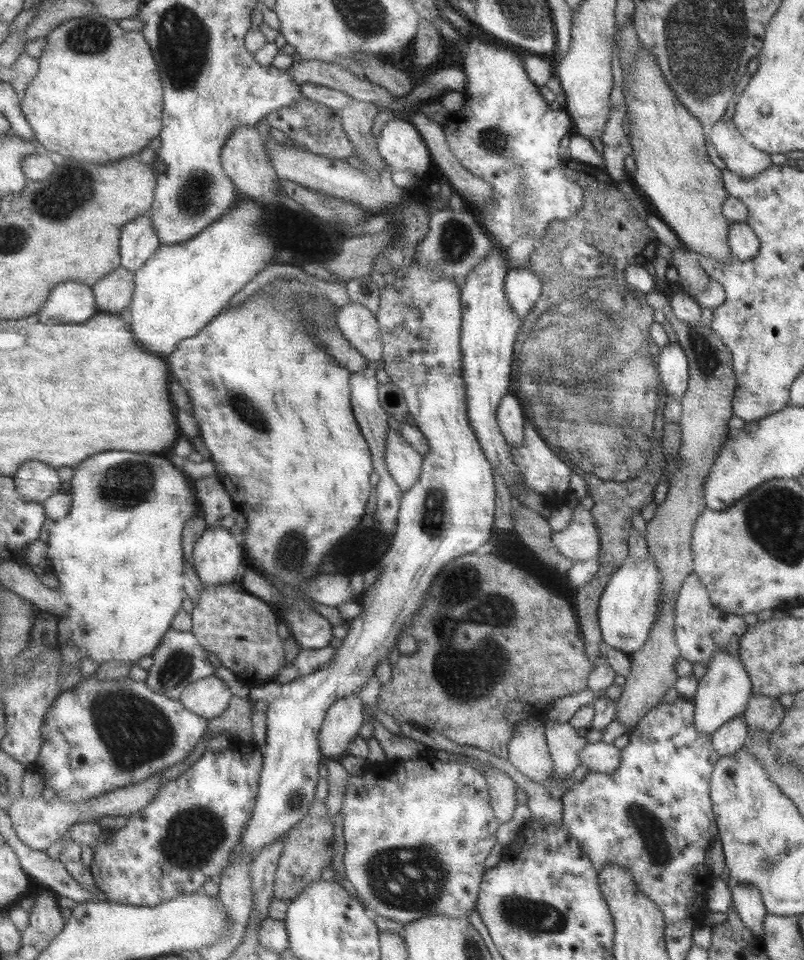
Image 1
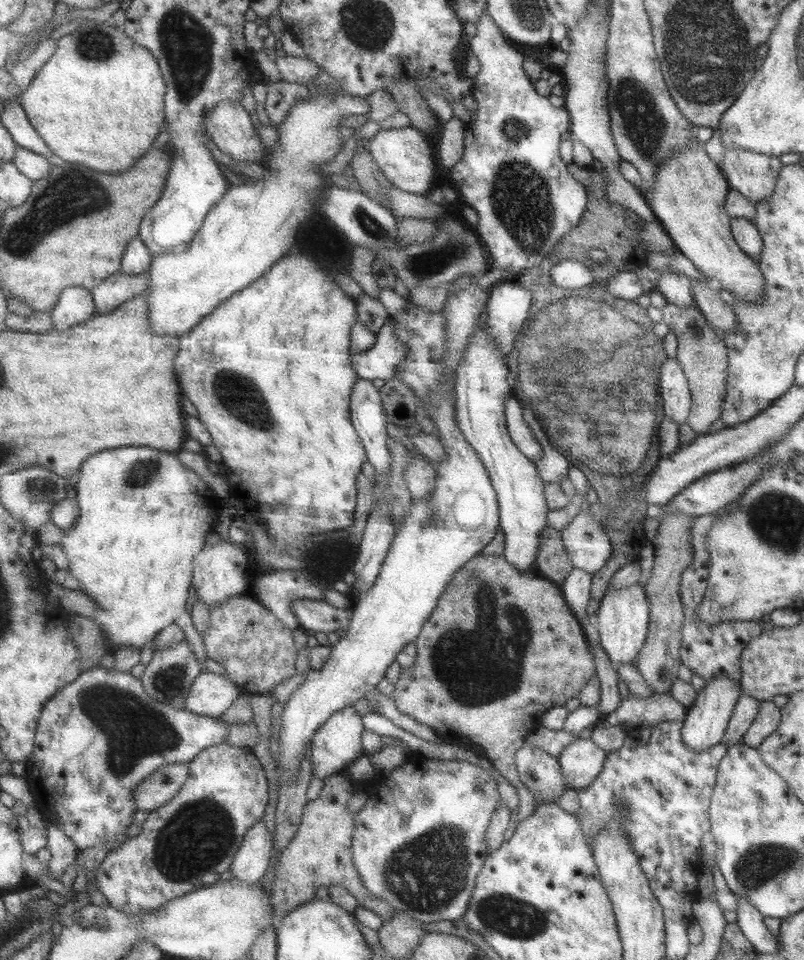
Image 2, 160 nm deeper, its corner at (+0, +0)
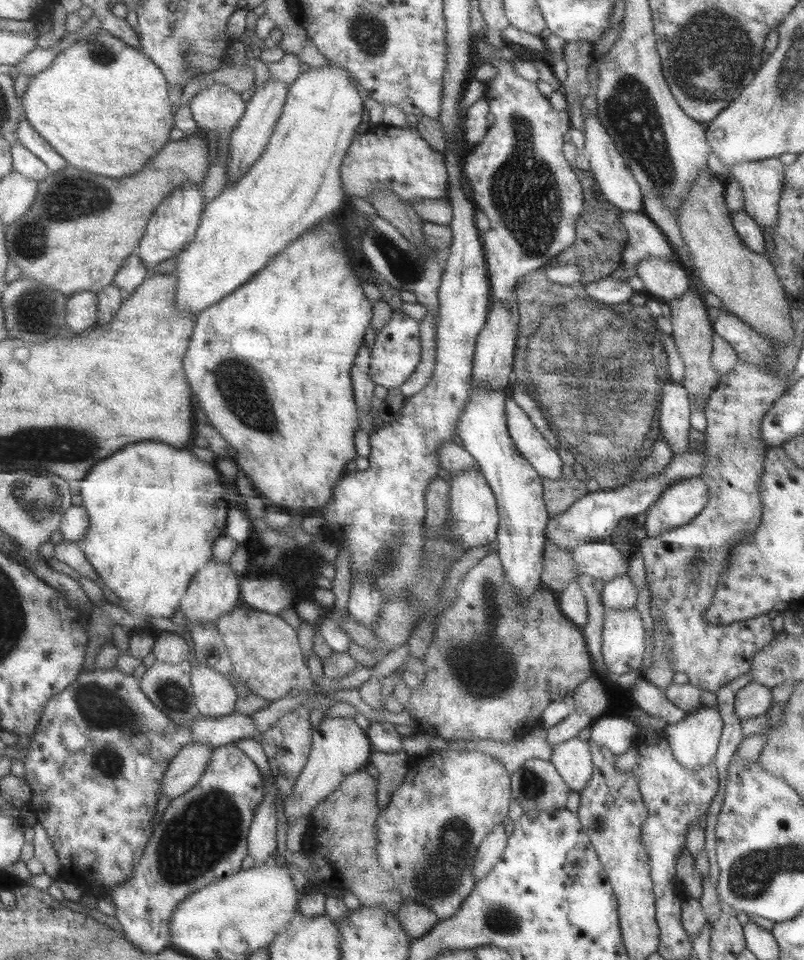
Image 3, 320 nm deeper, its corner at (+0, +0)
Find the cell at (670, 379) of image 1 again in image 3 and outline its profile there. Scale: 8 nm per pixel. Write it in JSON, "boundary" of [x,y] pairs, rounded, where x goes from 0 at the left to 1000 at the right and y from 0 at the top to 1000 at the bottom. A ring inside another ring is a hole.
{"boundary":[[[836,395],[826,401],[821,418],[820,447],[823,458],[831,461],[838,475],[848,475],[857,469],[859,447],[858,413],[852,402]]]}

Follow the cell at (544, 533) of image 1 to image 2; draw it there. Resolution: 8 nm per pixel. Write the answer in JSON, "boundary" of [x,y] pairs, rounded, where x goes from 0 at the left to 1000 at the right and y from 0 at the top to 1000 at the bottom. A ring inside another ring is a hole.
{"boundary":[[[680,548],[673,553],[672,566],[669,567],[669,578],[667,581],[669,594],[683,605],[694,609],[701,607],[701,604],[715,591],[711,589],[703,573],[698,553]]]}

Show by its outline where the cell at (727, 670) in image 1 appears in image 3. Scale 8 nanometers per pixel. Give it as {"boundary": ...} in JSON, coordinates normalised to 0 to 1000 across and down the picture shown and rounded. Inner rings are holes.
{"boundary":[[[876,733],[871,739],[856,743],[854,747],[846,752],[828,755],[823,761],[836,780],[838,790],[856,802],[868,802],[889,791],[894,780],[898,757],[899,752],[894,740]]]}

